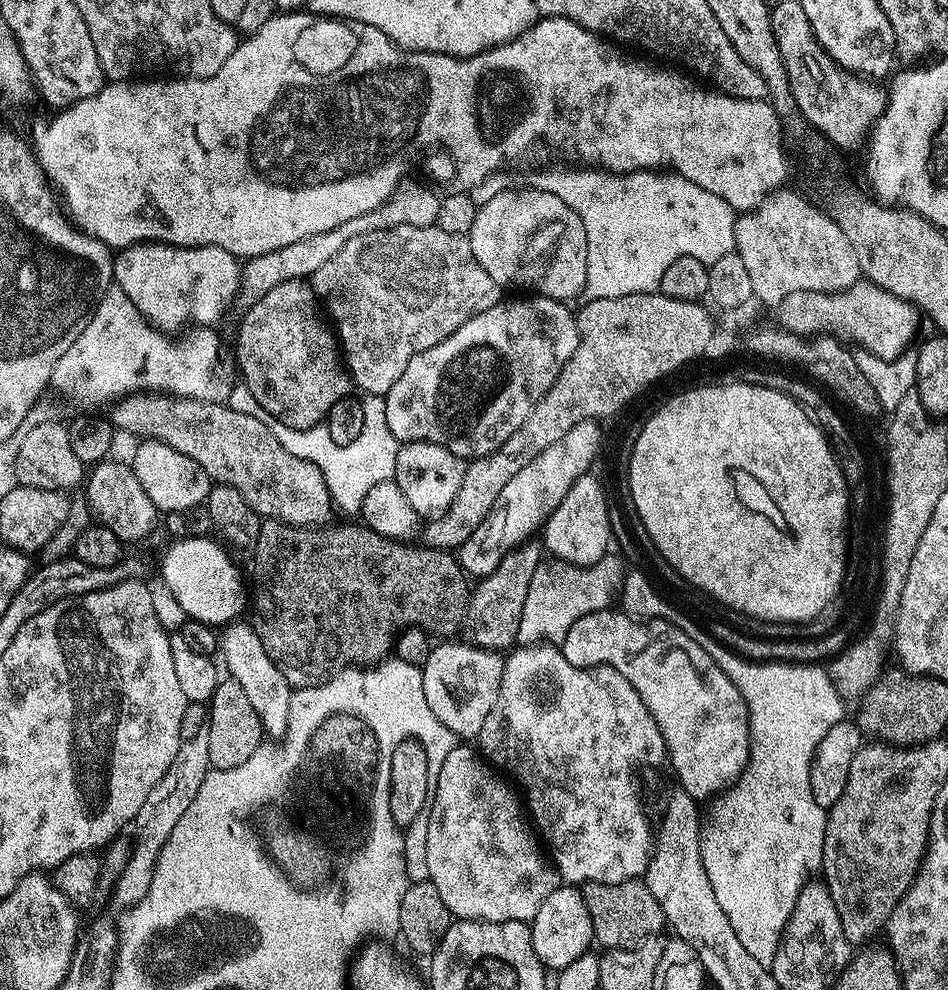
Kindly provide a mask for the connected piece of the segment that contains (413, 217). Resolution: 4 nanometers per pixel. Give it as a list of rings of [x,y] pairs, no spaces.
[[[401,183],[395,194],[386,203],[370,210],[370,214],[350,218],[350,222],[342,222],[342,226],[334,226],[334,230],[302,238],[300,242],[290,242],[290,246],[282,246],[280,250],[274,250],[270,254],[247,257],[240,269],[240,292],[248,295],[248,298],[255,298],[266,294],[266,290],[278,286],[278,282],[310,278],[314,270],[318,270],[318,266],[330,262],[330,258],[334,258],[334,254],[338,254],[338,250],[342,250],[342,246],[350,242],[350,238],[358,238],[358,234],[370,234],[374,230],[386,230],[394,226],[433,227],[438,218],[441,197],[431,187],[428,189],[420,184],[408,183]]]

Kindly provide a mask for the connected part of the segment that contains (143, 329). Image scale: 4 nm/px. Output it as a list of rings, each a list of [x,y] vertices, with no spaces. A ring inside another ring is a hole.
[[[112,286],[96,302],[86,323],[75,333],[74,339],[65,347],[64,352],[52,367],[51,387],[73,396],[76,400],[85,400],[88,404],[111,405],[121,396],[131,392],[162,392],[169,396],[185,396],[211,404],[223,404],[232,392],[232,380],[228,376],[219,376],[220,340],[208,326],[196,326],[191,329],[192,336],[175,344],[171,335],[152,327],[124,292]]]

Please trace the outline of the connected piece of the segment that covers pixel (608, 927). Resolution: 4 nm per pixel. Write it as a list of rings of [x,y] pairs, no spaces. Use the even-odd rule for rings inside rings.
[[[643,879],[627,880],[617,884],[585,884],[582,891],[586,910],[590,910],[592,938],[597,945],[601,944],[601,949],[635,948],[648,936],[665,931],[666,921],[662,914],[662,906],[658,906],[658,898],[650,894]]]

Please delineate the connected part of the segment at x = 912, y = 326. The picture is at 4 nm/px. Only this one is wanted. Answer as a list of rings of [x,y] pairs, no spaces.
[[[863,278],[844,292],[792,294],[779,304],[778,312],[779,327],[788,332],[797,332],[800,336],[835,336],[851,342],[857,349],[874,354],[879,360],[895,360],[897,356],[905,355],[906,350],[913,347],[912,339],[920,328],[920,320],[922,321],[921,313],[910,302]]]

